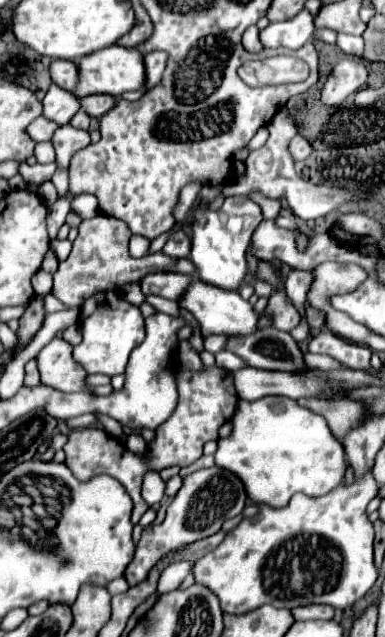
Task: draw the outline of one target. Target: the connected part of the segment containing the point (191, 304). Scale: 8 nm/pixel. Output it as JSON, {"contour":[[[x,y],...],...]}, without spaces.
{"contour":[[[196,278],[192,280],[190,290],[186,290],[186,294],[182,296],[182,300],[178,304],[182,308],[186,308],[188,312],[192,312],[192,316],[200,322],[200,328],[202,328],[202,334],[204,336],[211,334],[248,336],[248,334],[254,334],[258,330],[260,314],[254,310],[254,306],[248,300],[244,300],[238,292],[218,290],[218,288],[206,286],[204,282],[198,282]]]}

